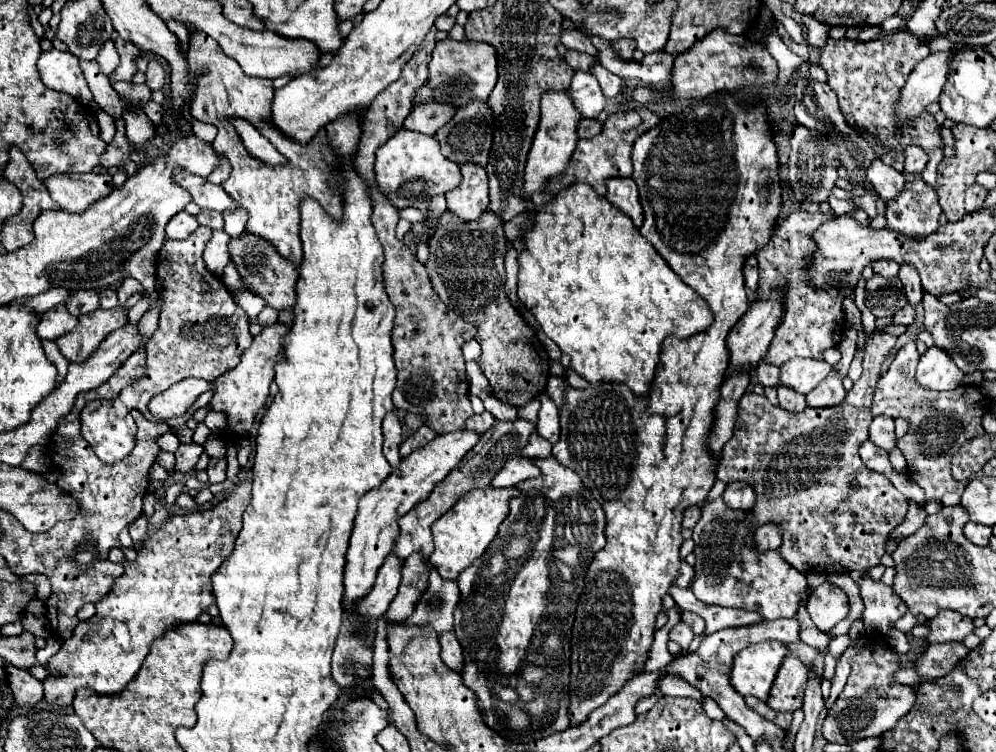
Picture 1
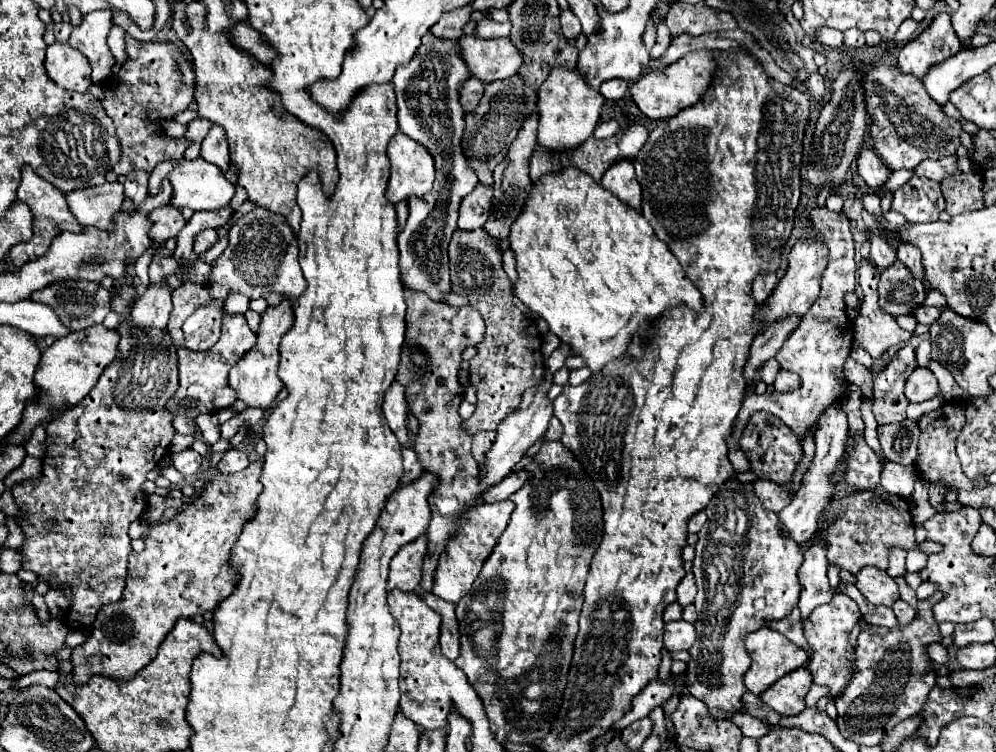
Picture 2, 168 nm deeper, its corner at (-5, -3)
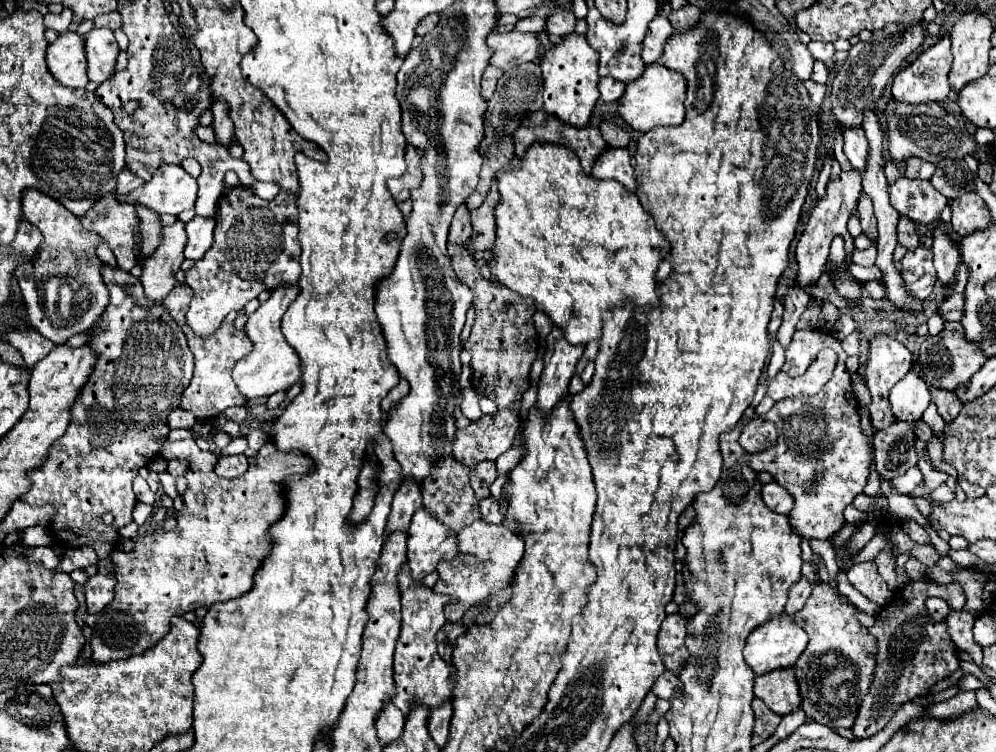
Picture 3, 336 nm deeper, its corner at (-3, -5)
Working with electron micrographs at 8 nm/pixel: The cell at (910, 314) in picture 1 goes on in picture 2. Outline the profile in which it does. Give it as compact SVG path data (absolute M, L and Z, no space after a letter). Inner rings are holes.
M919 306L917 310L915 310L915 318L917 318L917 322L919 324L933 324L937 318L939 318L939 314L941 314L941 310L939 308L929 308L929 306Z

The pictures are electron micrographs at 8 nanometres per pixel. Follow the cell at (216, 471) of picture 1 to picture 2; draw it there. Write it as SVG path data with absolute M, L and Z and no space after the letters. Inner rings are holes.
M231 448L231 450L225 452L225 456L221 458L221 462L217 464L217 470L219 470L221 474L233 474L233 472L241 472L241 470L245 470L247 466L249 466L249 458L247 458L247 454L241 452L241 450Z

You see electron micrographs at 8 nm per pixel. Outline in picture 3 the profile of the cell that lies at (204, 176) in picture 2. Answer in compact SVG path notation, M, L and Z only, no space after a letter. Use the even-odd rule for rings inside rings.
M171 164L161 166L149 182L131 190L129 194L115 192L115 200L121 204L125 204L125 202L133 204L133 206L141 204L141 206L145 206L157 214L173 214L173 216L181 214L183 210L191 210L195 204L195 198L197 198L197 180L191 178L181 166L171 166Z

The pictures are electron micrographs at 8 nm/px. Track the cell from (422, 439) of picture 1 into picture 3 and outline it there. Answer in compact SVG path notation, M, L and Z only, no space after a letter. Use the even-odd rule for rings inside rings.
M403 482L393 498L393 508L391 508L391 514L387 520L385 536L391 536L395 532L407 532L413 512L419 510L421 506L423 504L421 504L419 486L415 486L413 482Z

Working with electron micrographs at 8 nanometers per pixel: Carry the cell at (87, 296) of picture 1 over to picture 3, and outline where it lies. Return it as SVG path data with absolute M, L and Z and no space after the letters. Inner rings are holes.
M33 188L23 192L23 216L27 222L35 224L45 238L37 258L15 270L15 278L27 304L27 316L31 326L45 338L55 344L65 344L67 338L89 332L109 302L109 292L99 272L101 260L95 254L101 236L89 234L75 214ZM53 276L55 290L47 290L47 282Z

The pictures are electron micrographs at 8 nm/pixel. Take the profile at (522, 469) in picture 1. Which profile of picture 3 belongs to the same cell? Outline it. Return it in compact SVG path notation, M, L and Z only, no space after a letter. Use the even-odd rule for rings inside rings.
M485 498L479 502L479 508L481 508L481 520L483 522L489 522L489 524L501 524L503 520L503 508L507 504L503 500L495 502L493 498Z

